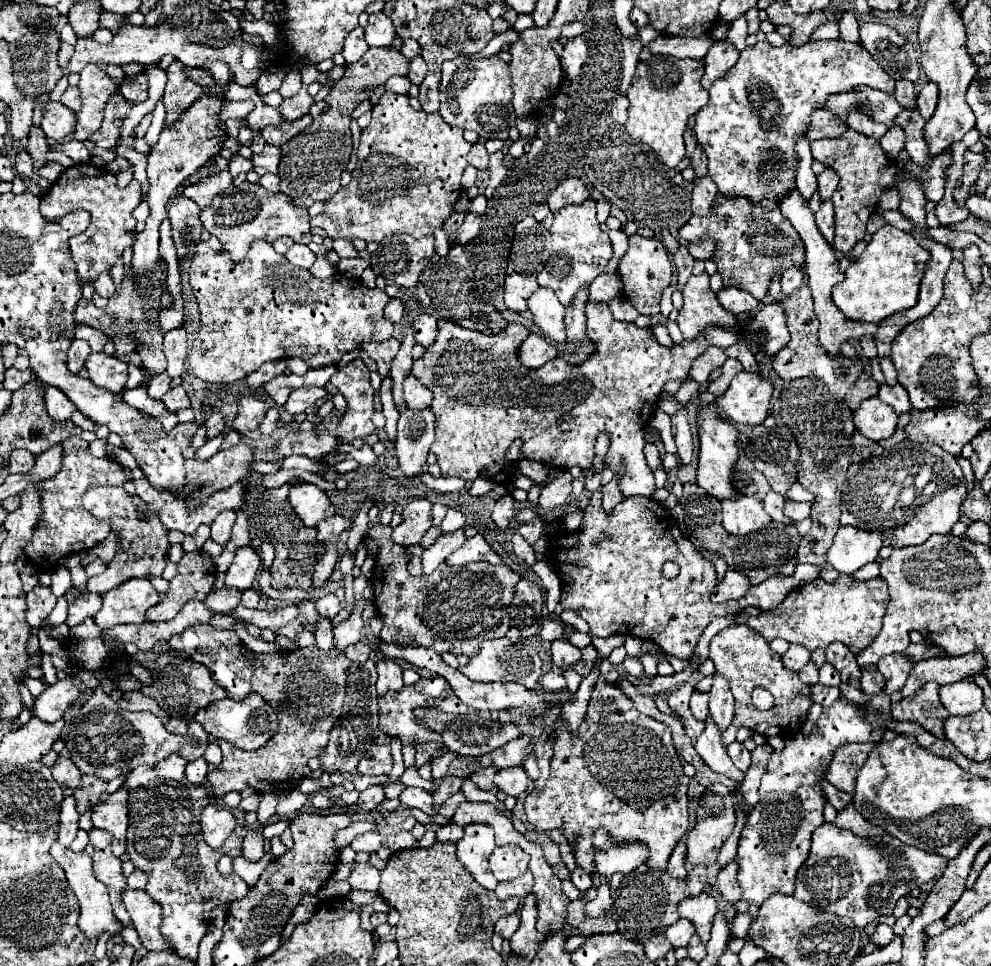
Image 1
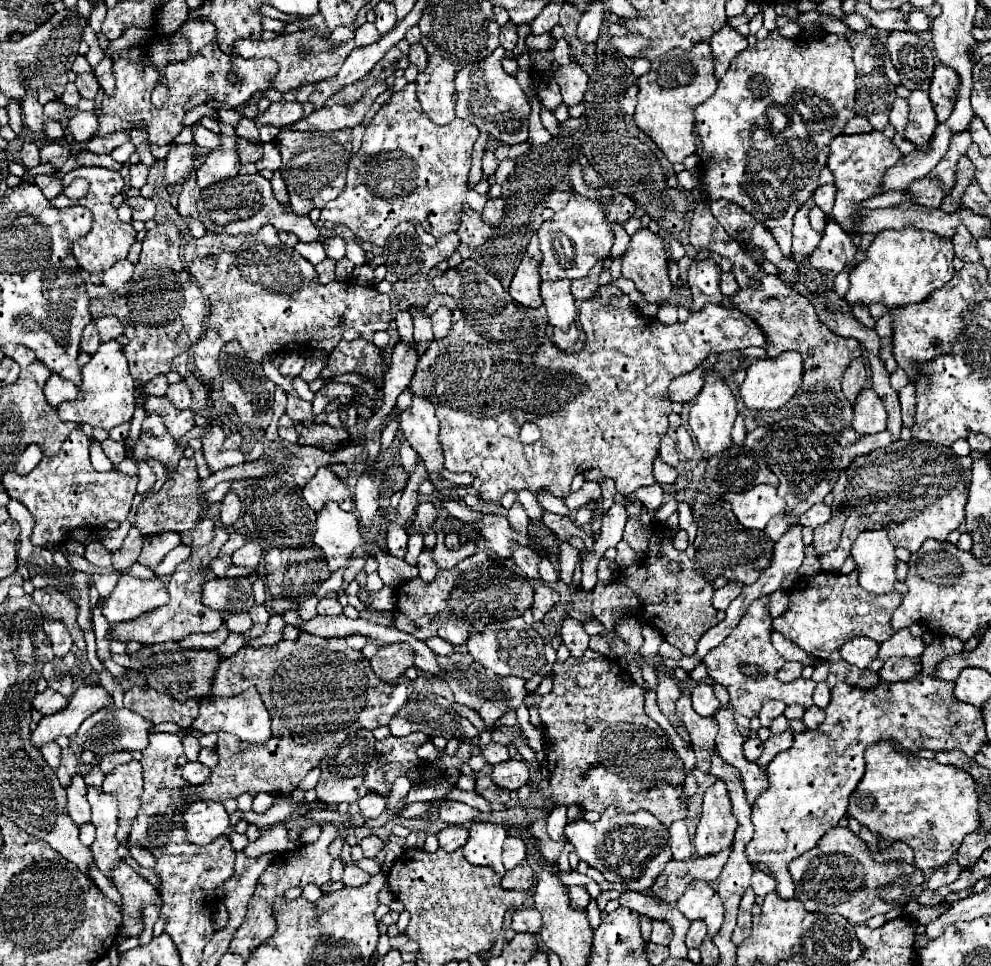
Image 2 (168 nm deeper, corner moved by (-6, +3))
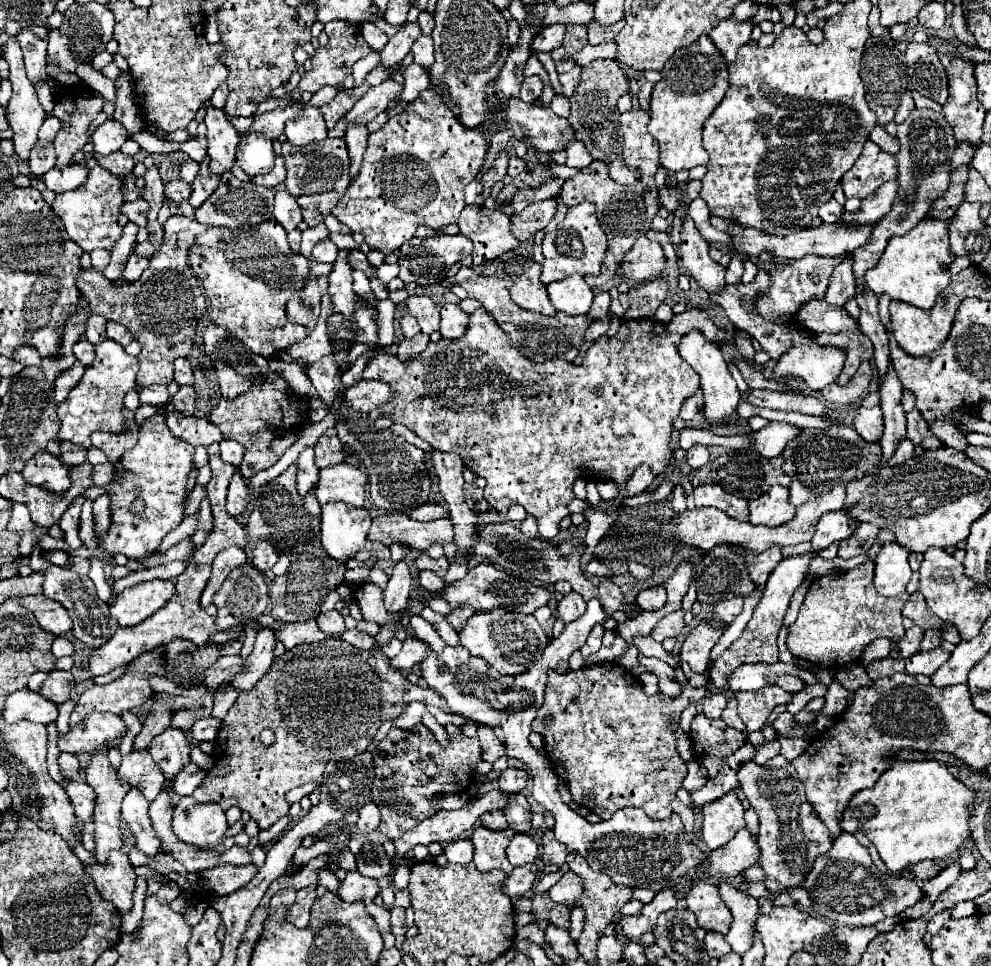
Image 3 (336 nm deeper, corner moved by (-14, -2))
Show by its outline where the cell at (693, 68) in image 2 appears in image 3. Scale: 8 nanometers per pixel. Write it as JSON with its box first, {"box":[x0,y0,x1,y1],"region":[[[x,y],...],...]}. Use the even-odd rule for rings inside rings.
{"box":[649,43,729,173],"region":[[[691,43],[679,51],[681,53],[663,67],[661,81],[653,87],[649,123],[649,133],[659,141],[661,165],[673,173],[709,163],[709,155],[701,145],[701,131],[729,87],[727,61],[715,45]]]}

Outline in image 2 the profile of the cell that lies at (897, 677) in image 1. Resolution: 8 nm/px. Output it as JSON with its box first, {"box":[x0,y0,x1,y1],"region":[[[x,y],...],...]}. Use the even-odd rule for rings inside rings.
{"box":[879,630,915,660],"region":[[[909,630],[895,632],[887,642],[881,644],[879,658],[887,660],[889,656],[903,656],[903,658],[915,658],[915,654],[909,654]]]}

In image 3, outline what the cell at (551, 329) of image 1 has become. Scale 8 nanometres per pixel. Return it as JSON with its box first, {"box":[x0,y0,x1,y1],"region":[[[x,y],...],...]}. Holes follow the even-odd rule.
{"box":[547,275,593,315],"region":[[[569,275],[561,281],[547,285],[549,299],[557,311],[565,311],[569,315],[585,315],[593,303],[593,289],[585,283],[581,275]]]}

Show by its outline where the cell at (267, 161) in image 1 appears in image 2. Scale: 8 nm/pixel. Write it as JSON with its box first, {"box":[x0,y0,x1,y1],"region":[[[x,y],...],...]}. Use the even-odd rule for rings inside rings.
{"box":[255,142,281,170],"region":[[[273,142],[263,144],[263,158],[257,160],[255,166],[257,166],[257,170],[279,170],[281,156],[279,156],[279,150]]]}

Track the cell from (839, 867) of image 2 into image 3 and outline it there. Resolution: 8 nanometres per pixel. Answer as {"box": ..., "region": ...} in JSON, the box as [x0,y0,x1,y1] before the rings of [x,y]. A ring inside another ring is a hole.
{"box":[805,833,921,927],"region":[[[841,833],[833,849],[815,861],[805,889],[815,913],[847,927],[875,925],[891,915],[899,915],[921,899],[921,887],[915,879],[891,879],[887,873],[881,873],[873,865],[869,851],[849,833]]]}

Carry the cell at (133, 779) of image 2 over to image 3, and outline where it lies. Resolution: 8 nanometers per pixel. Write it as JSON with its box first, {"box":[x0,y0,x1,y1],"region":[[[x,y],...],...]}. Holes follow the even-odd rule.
{"box":[117,749,165,801],"region":[[[147,749],[143,751],[131,751],[123,757],[121,767],[117,769],[119,777],[129,781],[129,785],[139,785],[141,793],[153,801],[157,793],[163,789],[165,777],[159,765],[153,761],[151,753]]]}

